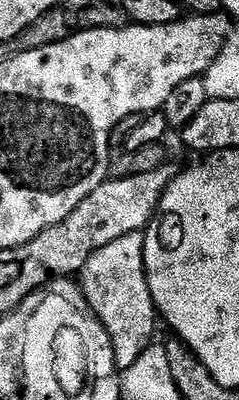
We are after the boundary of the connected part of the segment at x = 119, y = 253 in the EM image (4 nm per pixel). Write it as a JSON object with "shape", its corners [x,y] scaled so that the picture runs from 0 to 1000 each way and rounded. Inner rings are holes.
{"shape":[[[523,583],[494,600],[473,600],[464,610],[389,633],[381,650],[364,650],[364,660],[339,673],[331,703],[356,740],[351,758],[368,765],[377,783],[402,788],[435,810],[435,825],[469,855],[477,918],[515,930],[561,910],[623,863],[636,863],[632,840],[649,830],[649,800],[657,803],[653,765],[607,685],[603,583]]]}

